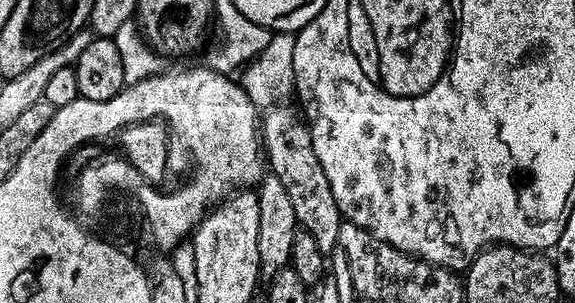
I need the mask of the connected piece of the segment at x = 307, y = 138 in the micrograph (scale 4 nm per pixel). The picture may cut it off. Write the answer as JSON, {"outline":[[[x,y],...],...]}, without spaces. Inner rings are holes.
{"outline":[[[284,102],[277,103],[263,113],[262,139],[266,164],[271,175],[280,177],[282,186],[286,186],[286,195],[294,205],[297,225],[313,235],[314,242],[318,242],[318,250],[331,254],[338,242],[338,230],[342,223],[340,207],[338,202],[334,202],[334,190],[330,190],[330,178],[326,178],[326,170],[322,162],[318,162],[316,142],[311,127],[305,123],[299,111],[296,113],[286,105]]]}

